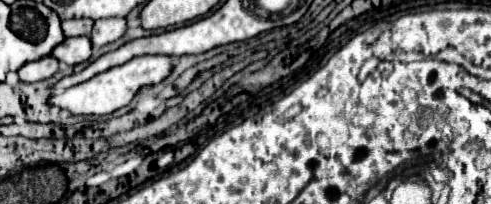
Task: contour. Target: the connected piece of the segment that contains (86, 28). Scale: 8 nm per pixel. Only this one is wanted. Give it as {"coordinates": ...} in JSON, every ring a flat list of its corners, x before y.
{"coordinates":[[70,19,70,21,62,21,62,33,64,33,64,37,90,35,92,23,94,23,92,19]]}

